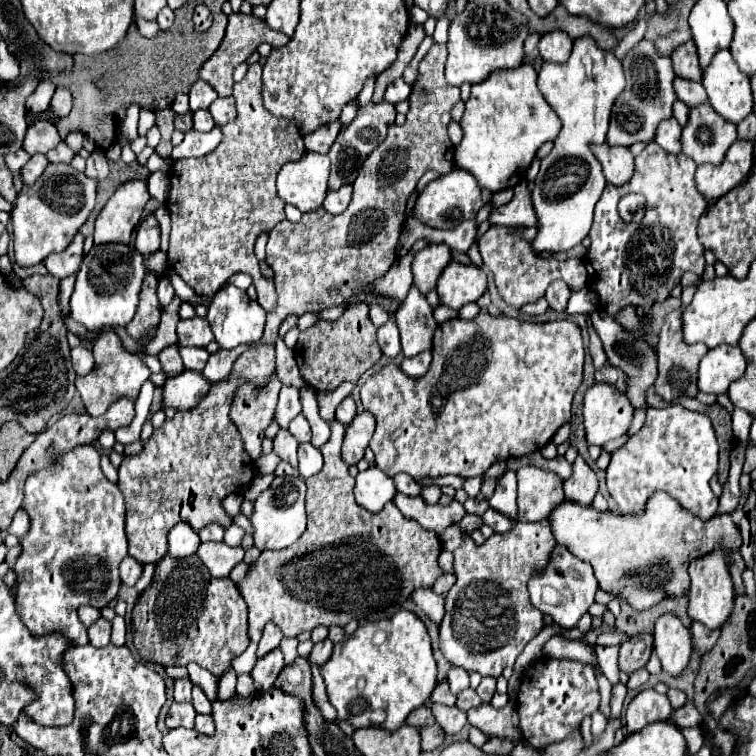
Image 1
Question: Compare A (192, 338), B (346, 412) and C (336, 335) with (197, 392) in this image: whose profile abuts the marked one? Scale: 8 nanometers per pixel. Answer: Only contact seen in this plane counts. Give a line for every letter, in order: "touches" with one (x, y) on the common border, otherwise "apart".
A: apart
B: apart
C: apart

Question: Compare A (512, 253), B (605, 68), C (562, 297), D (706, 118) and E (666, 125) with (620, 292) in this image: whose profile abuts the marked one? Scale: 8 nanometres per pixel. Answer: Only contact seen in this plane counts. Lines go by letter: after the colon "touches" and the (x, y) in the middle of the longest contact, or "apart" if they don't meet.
A: touches (586, 270)
B: touches (594, 209)
C: apart
D: touches (689, 157)
E: touches (665, 148)

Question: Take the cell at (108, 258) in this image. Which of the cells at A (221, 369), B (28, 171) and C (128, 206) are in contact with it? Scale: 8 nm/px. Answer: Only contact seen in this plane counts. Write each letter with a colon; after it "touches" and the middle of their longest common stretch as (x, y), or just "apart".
A: apart
B: apart
C: touches (111, 242)

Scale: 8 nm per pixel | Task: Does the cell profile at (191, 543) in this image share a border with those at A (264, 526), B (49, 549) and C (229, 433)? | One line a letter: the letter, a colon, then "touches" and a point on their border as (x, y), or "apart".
A: apart
B: apart
C: touches (174, 525)

